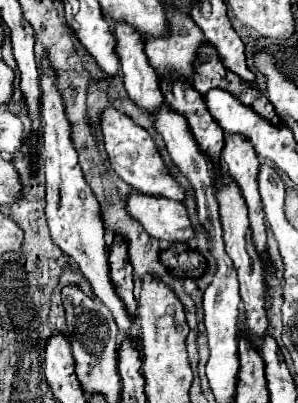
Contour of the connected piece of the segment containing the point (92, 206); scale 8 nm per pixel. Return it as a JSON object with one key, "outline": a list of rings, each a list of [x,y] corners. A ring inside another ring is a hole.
{"outline":[[[42,54],[42,56],[44,56],[44,60],[42,60],[44,76],[40,82],[40,88],[42,88],[42,110],[40,112],[42,112],[42,122],[44,122],[42,158],[44,158],[44,174],[46,174],[46,220],[50,226],[50,236],[52,236],[52,242],[76,262],[80,272],[90,282],[94,294],[112,310],[120,332],[128,336],[132,330],[132,322],[130,322],[130,316],[128,316],[122,300],[116,296],[116,290],[110,282],[108,250],[106,250],[106,242],[104,242],[104,224],[100,220],[98,204],[96,204],[92,190],[88,188],[88,184],[82,178],[82,170],[78,166],[78,154],[72,148],[72,140],[70,140],[70,124],[68,124],[68,118],[64,116],[64,106],[62,106],[60,94],[56,92],[56,86],[54,86],[54,72],[48,66],[46,54]]]}

